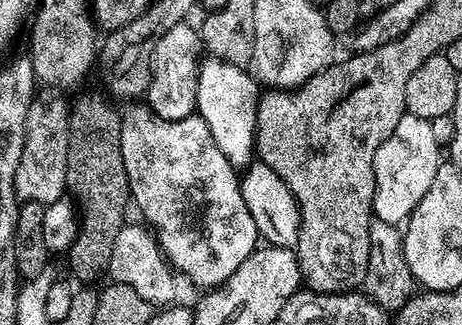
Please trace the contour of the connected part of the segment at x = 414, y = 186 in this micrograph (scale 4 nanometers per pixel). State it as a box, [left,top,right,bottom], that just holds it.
[373,115,441,225]

